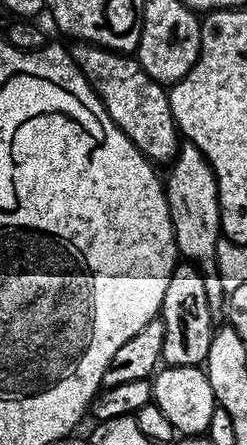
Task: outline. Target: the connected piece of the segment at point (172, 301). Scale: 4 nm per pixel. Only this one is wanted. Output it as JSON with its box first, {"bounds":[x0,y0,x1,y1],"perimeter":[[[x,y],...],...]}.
{"bounds":[158,261,214,367],"perimeter":[[[185,261],[177,264],[170,276],[170,284],[166,284],[166,296],[162,300],[158,316],[166,328],[166,336],[162,340],[163,365],[203,367],[214,333],[214,311],[210,308],[210,300],[206,300],[204,275],[197,266]]]}

